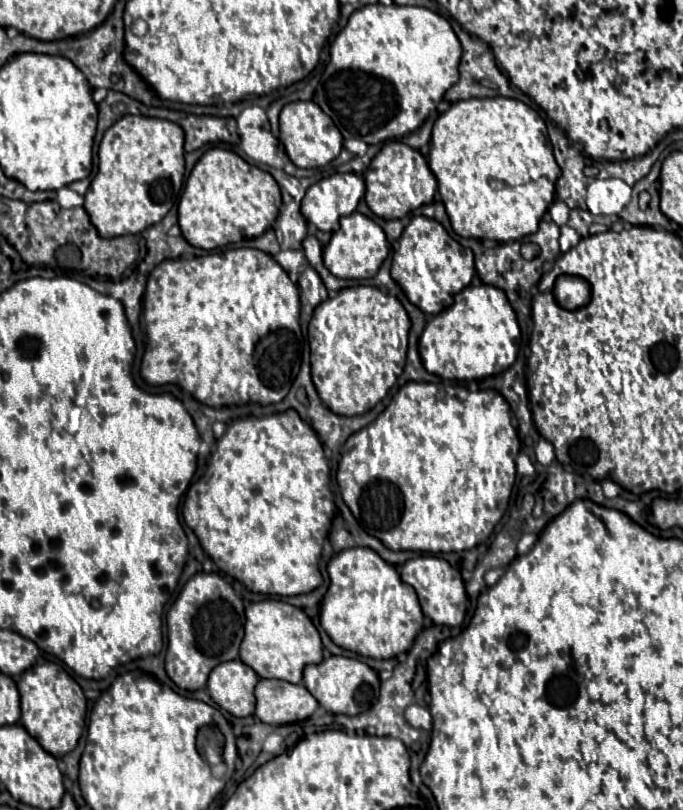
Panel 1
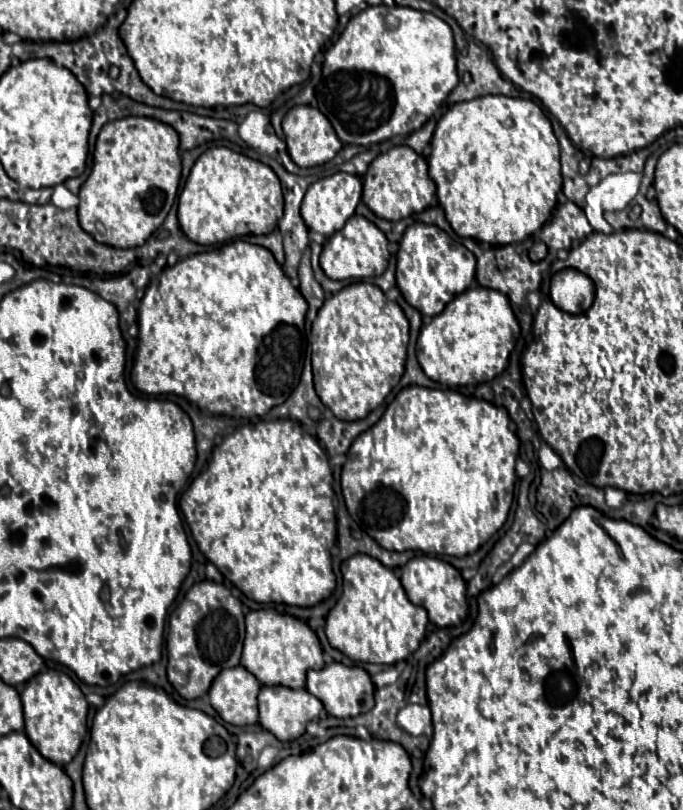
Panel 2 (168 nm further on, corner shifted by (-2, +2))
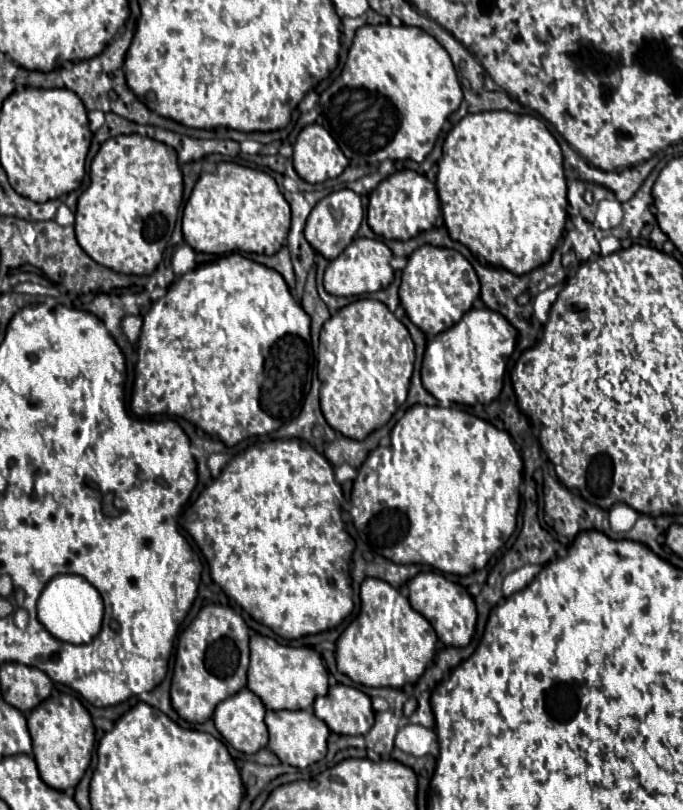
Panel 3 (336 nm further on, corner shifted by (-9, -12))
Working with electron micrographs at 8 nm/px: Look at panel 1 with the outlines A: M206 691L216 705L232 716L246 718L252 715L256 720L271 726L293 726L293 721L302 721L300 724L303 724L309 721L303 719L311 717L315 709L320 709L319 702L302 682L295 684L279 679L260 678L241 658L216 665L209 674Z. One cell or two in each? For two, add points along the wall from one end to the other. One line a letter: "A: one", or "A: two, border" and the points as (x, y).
A: two, border (260, 678), (253, 689), (255, 698), (254, 715)

